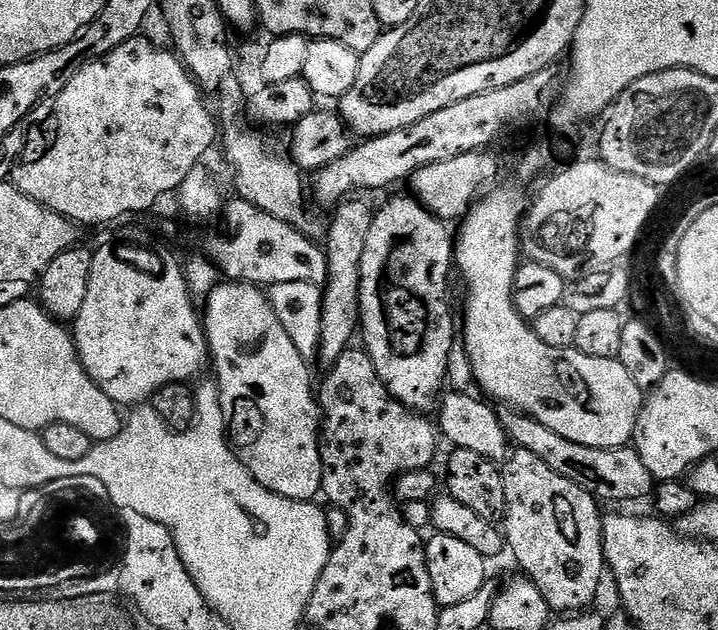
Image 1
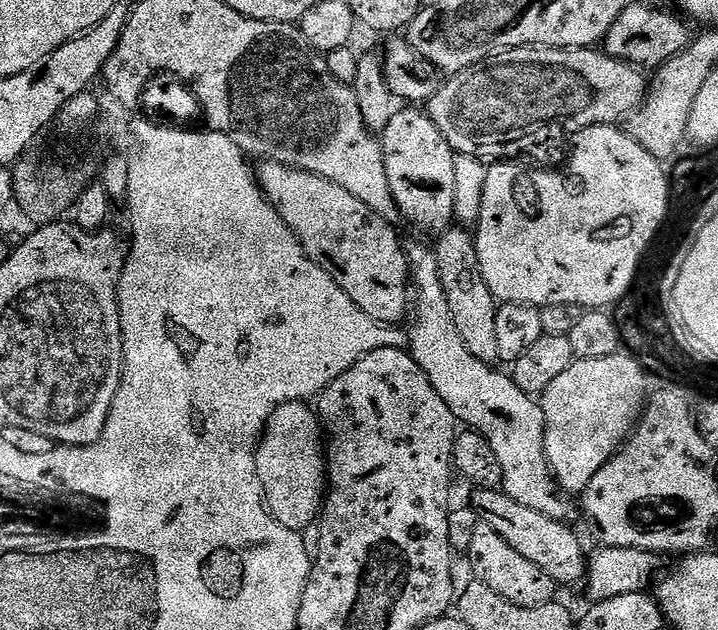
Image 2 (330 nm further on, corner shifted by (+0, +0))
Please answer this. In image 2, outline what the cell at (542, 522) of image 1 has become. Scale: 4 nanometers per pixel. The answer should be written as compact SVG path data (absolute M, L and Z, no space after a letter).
M450 226L445 232L439 233L437 240L440 241L434 244L434 251L438 262L438 274L442 282L442 290L446 294L446 302L450 302L452 321L454 326L458 326L458 335L462 338L462 342L466 342L466 350L470 350L470 354L474 354L474 358L493 366L499 365L498 337L494 323L498 301L492 295L490 286L486 286L486 278L482 278L478 250L476 249L476 237L467 227Z

